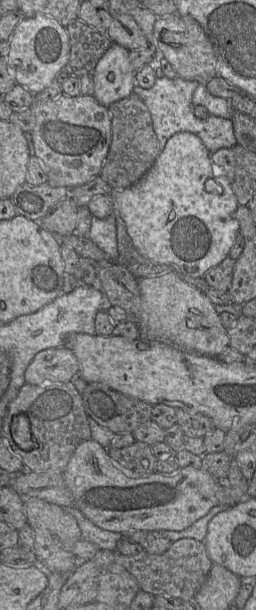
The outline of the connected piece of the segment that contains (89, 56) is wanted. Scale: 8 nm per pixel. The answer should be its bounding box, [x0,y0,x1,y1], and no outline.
[64,19,113,77]

